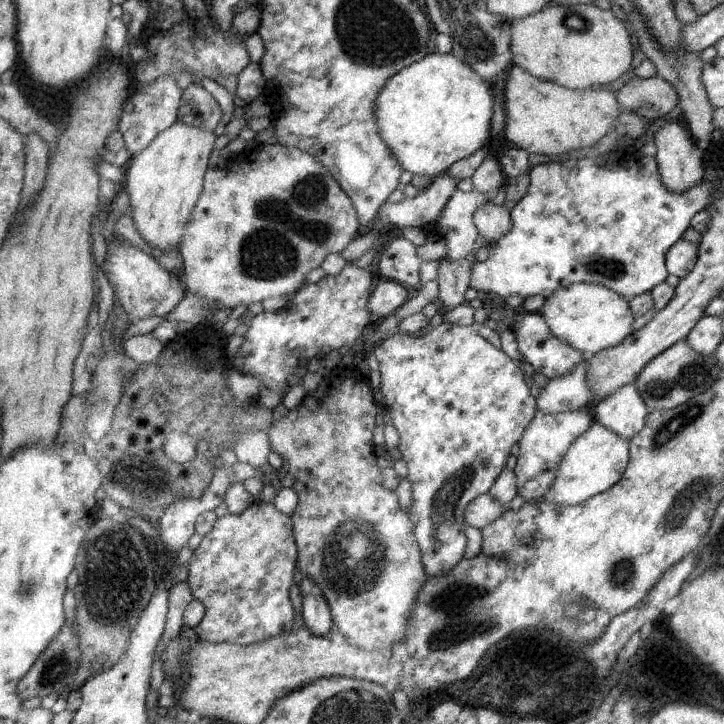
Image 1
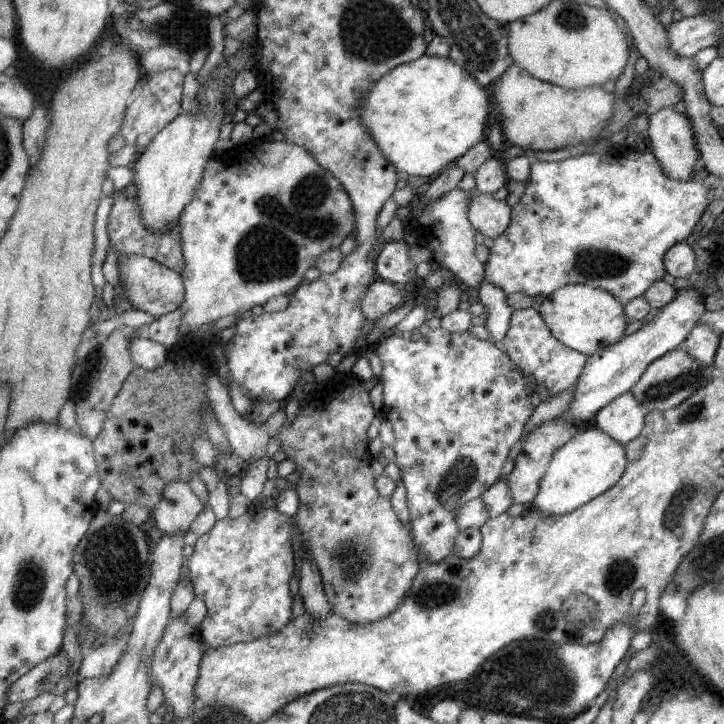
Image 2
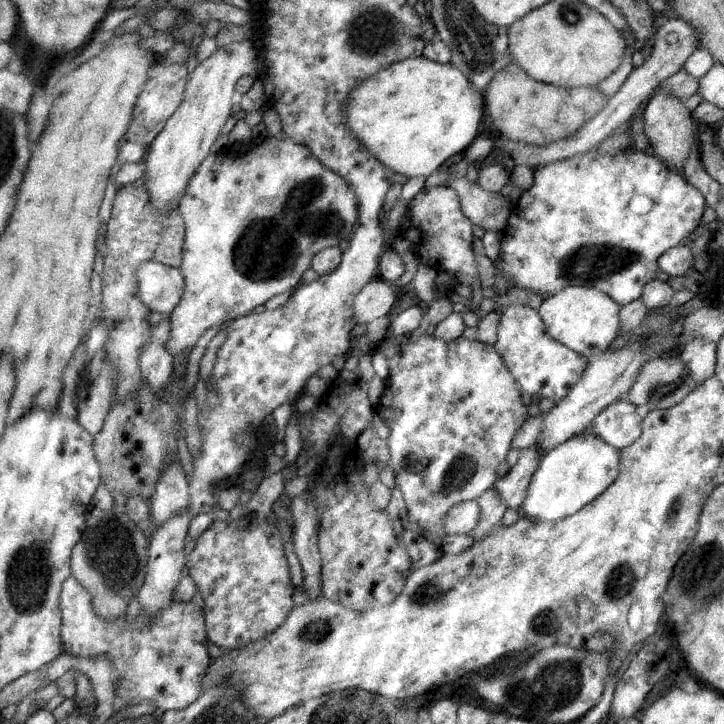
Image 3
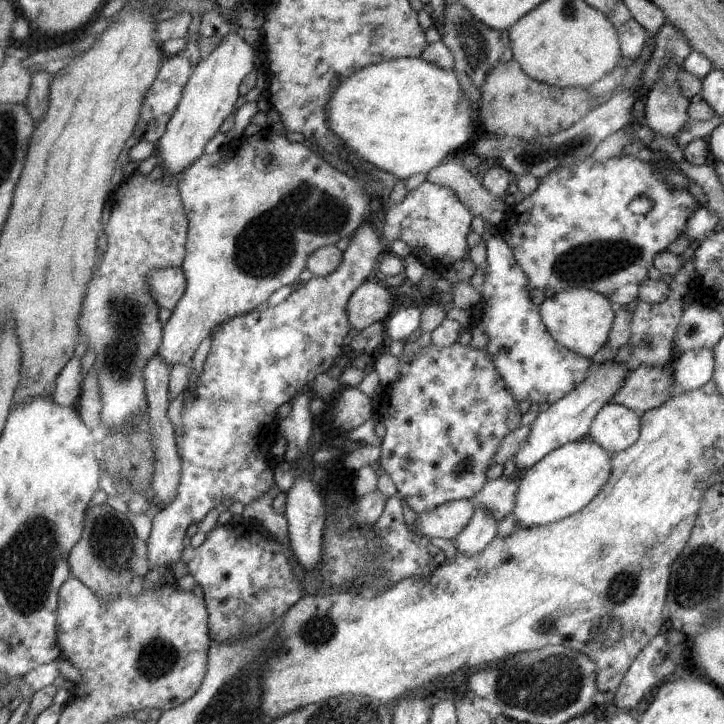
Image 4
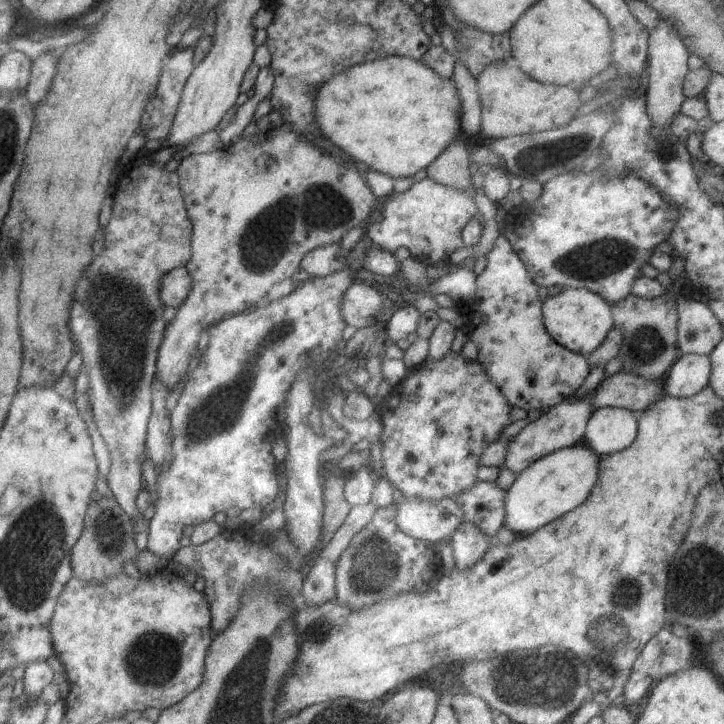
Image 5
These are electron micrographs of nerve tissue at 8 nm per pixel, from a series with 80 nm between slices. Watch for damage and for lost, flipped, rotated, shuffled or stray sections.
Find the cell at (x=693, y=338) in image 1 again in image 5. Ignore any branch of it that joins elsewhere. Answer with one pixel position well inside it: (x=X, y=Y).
(x=688, y=375)

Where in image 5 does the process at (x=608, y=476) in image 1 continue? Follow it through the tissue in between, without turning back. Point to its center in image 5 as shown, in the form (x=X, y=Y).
(x=559, y=483)

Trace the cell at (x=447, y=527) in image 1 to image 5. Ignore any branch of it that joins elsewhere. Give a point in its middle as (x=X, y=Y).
(x=437, y=422)

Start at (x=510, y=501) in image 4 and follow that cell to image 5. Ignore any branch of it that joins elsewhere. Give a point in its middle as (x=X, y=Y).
(x=484, y=503)

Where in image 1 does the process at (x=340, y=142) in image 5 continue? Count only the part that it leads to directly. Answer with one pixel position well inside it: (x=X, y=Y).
(x=437, y=111)

